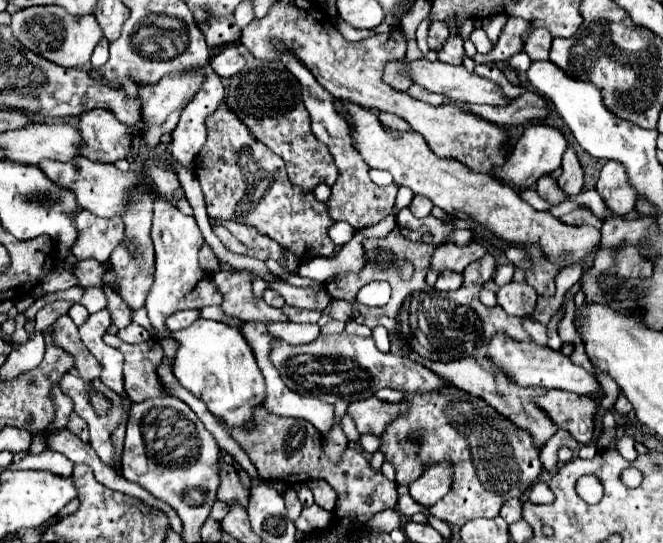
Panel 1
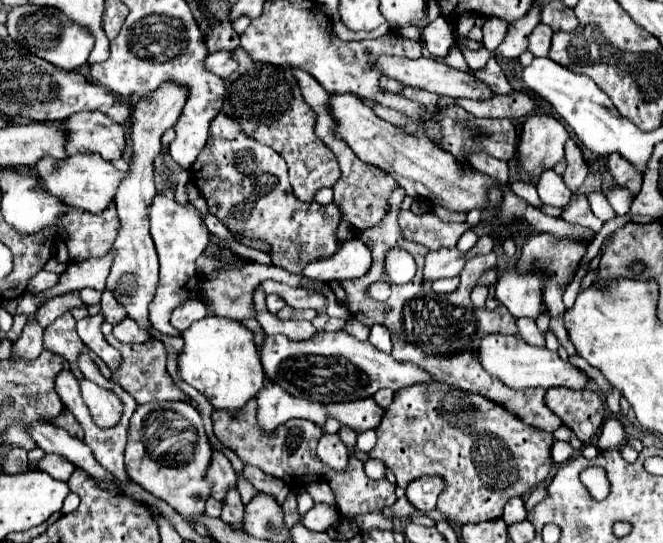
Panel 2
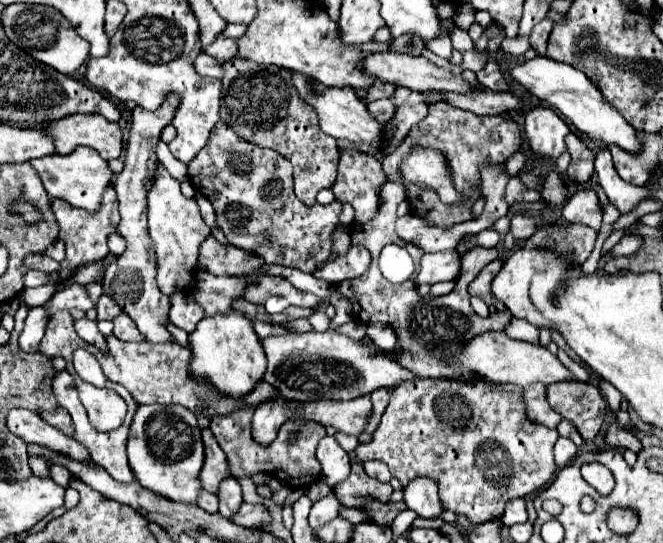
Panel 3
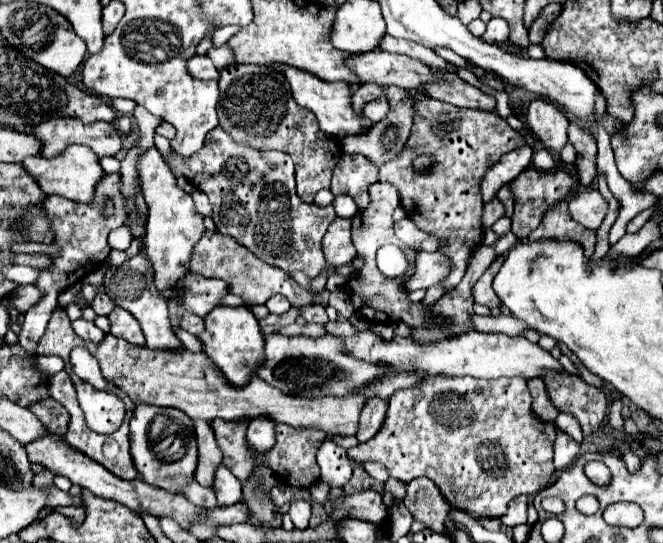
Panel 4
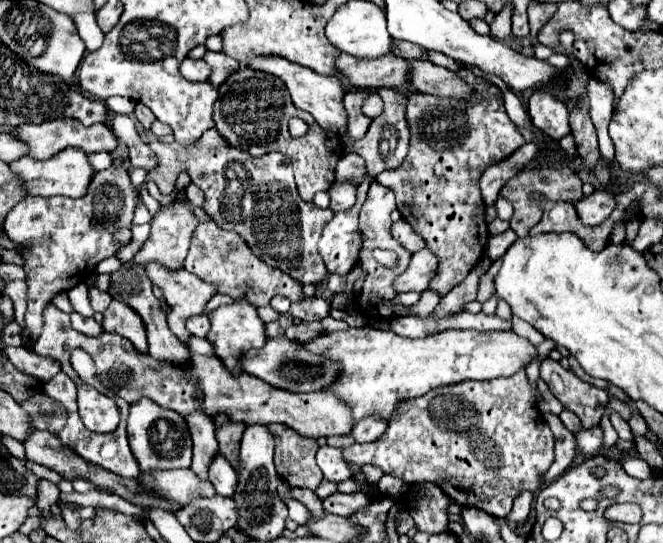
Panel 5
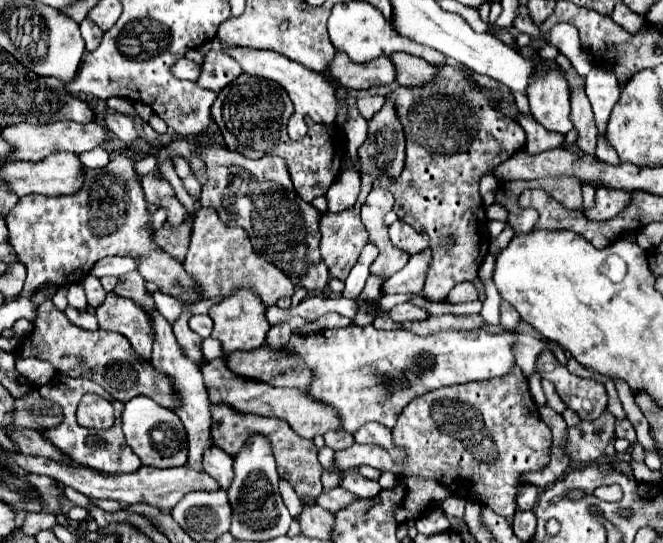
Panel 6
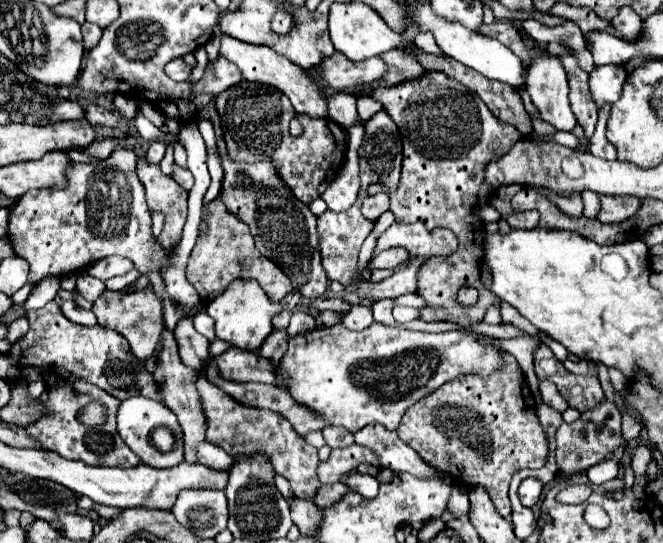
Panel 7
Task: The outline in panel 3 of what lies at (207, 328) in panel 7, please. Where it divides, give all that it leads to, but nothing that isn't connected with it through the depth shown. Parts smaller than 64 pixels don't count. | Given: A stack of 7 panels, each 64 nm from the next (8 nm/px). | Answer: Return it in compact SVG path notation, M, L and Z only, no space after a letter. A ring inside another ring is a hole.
M174 292L170 296L170 302L172 302L170 322L186 332L194 332L196 324L204 318L204 312L200 310L200 306L196 306L196 302L184 292Z

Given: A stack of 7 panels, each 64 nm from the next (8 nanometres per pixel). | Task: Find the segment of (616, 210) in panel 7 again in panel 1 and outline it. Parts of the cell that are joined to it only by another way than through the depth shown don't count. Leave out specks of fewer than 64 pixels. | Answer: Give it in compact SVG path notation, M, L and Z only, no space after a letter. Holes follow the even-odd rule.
M588 208L572 210L570 214L564 214L560 220L562 220L562 222L566 222L566 224L572 224L572 226L588 224L588 226L594 226L594 228L602 228L602 220L598 220L598 218L596 218Z

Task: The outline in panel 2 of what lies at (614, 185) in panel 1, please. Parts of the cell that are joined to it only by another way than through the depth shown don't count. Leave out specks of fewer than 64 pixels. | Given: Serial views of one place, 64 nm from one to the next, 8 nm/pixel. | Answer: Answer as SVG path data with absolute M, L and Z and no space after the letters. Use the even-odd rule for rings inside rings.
M614 152L612 156L608 156L608 168L610 168L610 174L616 184L626 186L634 196L640 192L644 176L640 176L640 172L636 172L636 168L632 168L632 164L628 164L628 160L622 160L622 156L616 156L616 152Z

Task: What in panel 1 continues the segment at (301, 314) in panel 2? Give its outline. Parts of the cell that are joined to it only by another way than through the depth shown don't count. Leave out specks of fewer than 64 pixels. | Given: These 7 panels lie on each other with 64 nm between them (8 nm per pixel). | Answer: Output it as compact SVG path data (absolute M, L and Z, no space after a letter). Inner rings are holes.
M284 306L282 312L286 314L288 320L294 320L294 322L316 322L320 318L320 312L316 310L300 310L291 306Z

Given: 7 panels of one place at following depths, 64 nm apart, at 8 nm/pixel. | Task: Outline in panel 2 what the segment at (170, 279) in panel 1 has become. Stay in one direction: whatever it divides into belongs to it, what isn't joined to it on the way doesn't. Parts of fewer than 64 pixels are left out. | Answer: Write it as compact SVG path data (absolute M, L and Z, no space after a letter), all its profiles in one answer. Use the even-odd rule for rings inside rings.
M166 182L164 188L156 192L150 206L150 234L160 258L160 282L158 282L156 298L150 304L150 320L158 332L180 336L180 330L172 328L168 320L168 308L176 308L178 304L190 298L200 298L200 301L205 302L206 296L200 288L200 274L196 272L196 258L204 252L210 240L210 232L206 224L202 222L198 208L194 208L192 204L186 204L186 206L178 204L176 186L172 182Z

